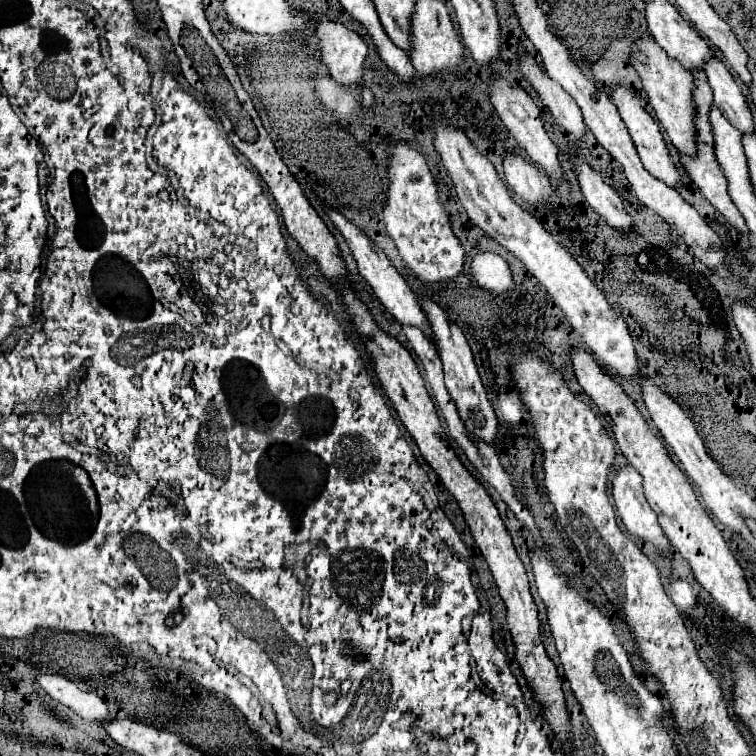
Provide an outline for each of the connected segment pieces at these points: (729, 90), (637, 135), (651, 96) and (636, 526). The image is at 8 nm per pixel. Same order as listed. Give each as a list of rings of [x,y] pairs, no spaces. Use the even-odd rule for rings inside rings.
[[[714,57],[706,67],[708,81],[714,91],[714,105],[722,111],[722,115],[744,135],[754,133],[754,119],[752,111],[746,103],[746,97],[742,95],[738,83],[730,75],[724,61]]]
[[[614,87],[614,91],[612,91],[610,97],[612,97],[612,103],[618,107],[618,113],[622,115],[622,121],[626,123],[626,127],[628,127],[628,131],[630,131],[634,143],[636,143],[638,155],[640,155],[640,159],[642,159],[646,171],[648,171],[650,175],[654,175],[656,179],[664,181],[664,183],[666,183],[668,187],[672,187],[672,189],[684,187],[680,169],[674,165],[674,161],[672,161],[672,157],[670,157],[668,145],[666,145],[666,141],[664,141],[664,137],[662,137],[662,133],[660,133],[660,127],[658,127],[656,119],[650,117],[650,115],[642,109],[642,105],[640,105],[638,97],[634,95],[634,91],[630,91],[630,89],[626,89],[626,87]]]
[[[642,37],[640,41],[636,41],[630,61],[636,67],[642,83],[644,83],[648,101],[656,111],[656,119],[662,123],[672,145],[684,155],[696,155],[698,153],[698,147],[696,147],[698,133],[696,133],[694,77],[690,73],[682,71],[682,67],[678,67],[678,63],[674,63],[666,55],[666,51],[662,51],[662,47],[658,47],[658,43],[654,43],[652,37]]]
[[[624,467],[618,471],[616,479],[612,481],[612,495],[628,533],[654,545],[660,553],[670,547],[670,541],[666,539],[652,507],[646,503],[642,493],[642,477],[638,471],[634,471],[634,467]]]

